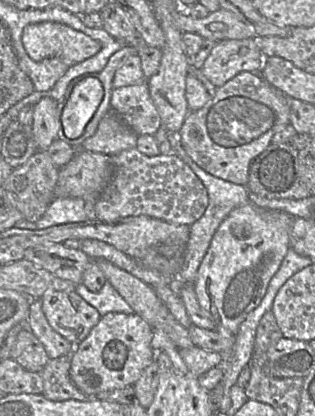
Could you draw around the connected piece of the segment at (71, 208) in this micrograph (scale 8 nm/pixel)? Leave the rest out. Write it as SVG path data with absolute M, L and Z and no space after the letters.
M55 197L43 216L36 222L36 230L88 220L84 205L85 200L82 198Z

